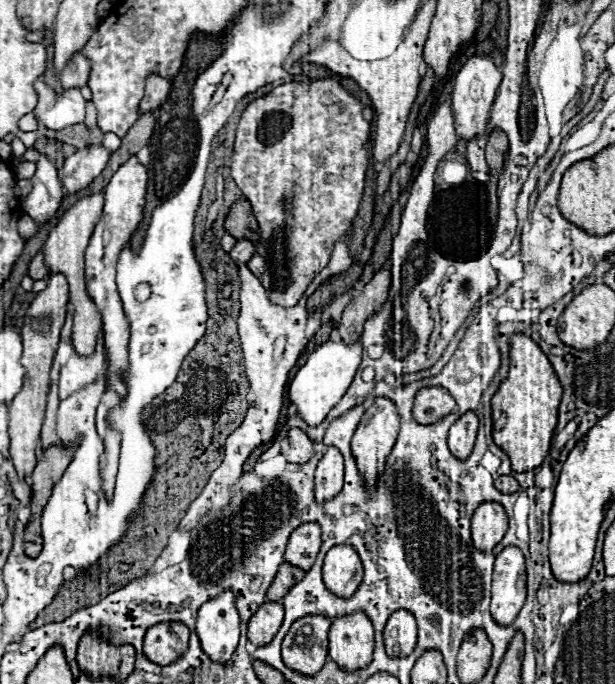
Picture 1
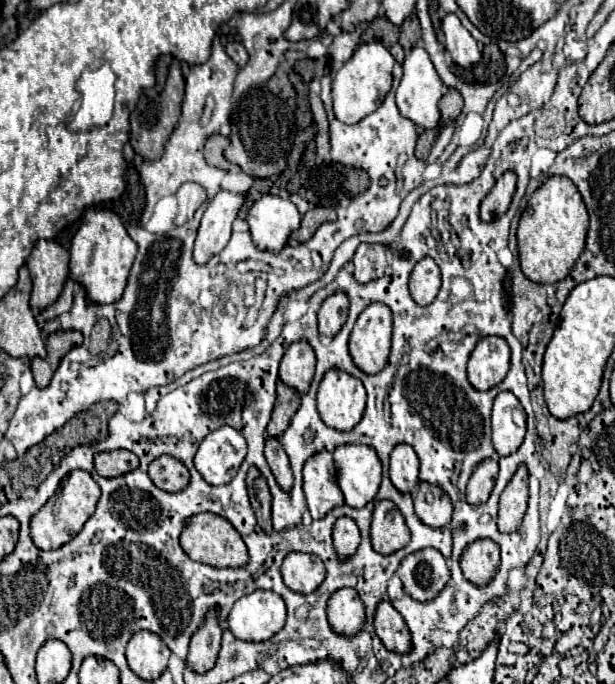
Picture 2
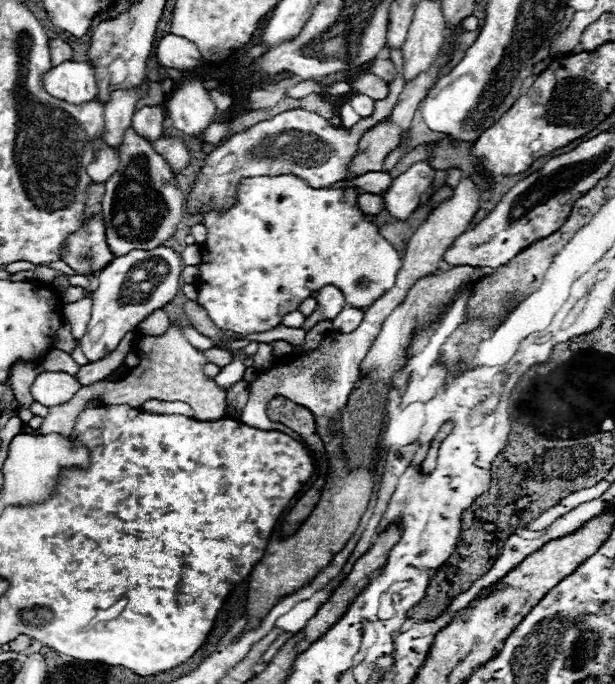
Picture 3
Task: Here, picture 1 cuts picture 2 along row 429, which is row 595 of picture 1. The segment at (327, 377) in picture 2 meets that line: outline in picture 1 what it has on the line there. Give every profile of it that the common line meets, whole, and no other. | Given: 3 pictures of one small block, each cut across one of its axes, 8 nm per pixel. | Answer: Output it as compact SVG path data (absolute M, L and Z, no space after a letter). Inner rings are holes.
M336 546L330 548L324 558L322 578L330 594L340 598L350 598L362 584L362 562L354 548Z

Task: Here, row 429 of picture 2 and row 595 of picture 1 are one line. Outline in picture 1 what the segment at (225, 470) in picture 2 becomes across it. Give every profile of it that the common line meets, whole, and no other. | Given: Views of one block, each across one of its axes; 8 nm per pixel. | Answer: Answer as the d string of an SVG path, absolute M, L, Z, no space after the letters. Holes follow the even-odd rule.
M222 592L216 600L206 602L198 610L196 632L202 650L216 664L228 666L240 638L240 618L234 606L234 594Z

